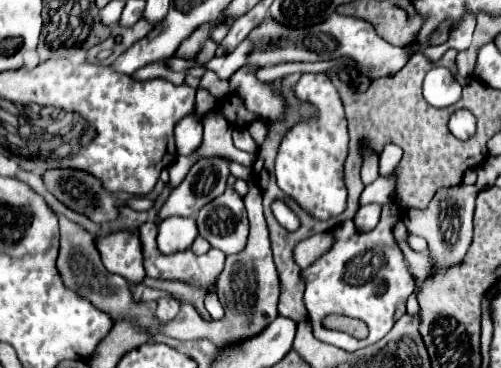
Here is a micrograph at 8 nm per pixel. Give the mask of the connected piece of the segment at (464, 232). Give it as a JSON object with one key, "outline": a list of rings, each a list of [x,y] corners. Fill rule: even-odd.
{"outline":[[[456,185],[440,189],[426,209],[408,209],[404,213],[404,225],[408,233],[420,235],[428,241],[430,259],[434,271],[446,271],[450,267],[460,265],[466,251],[472,243],[472,215],[474,215],[474,199],[478,189],[474,185]]]}

